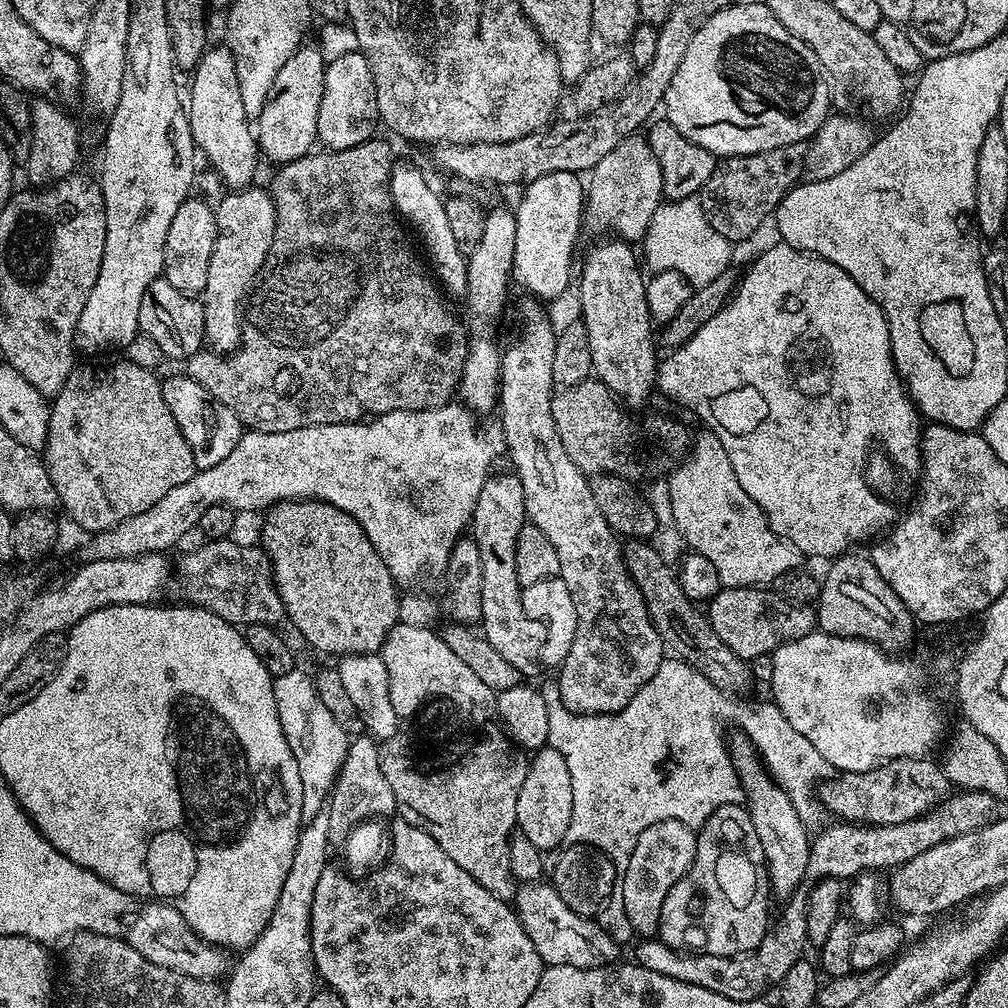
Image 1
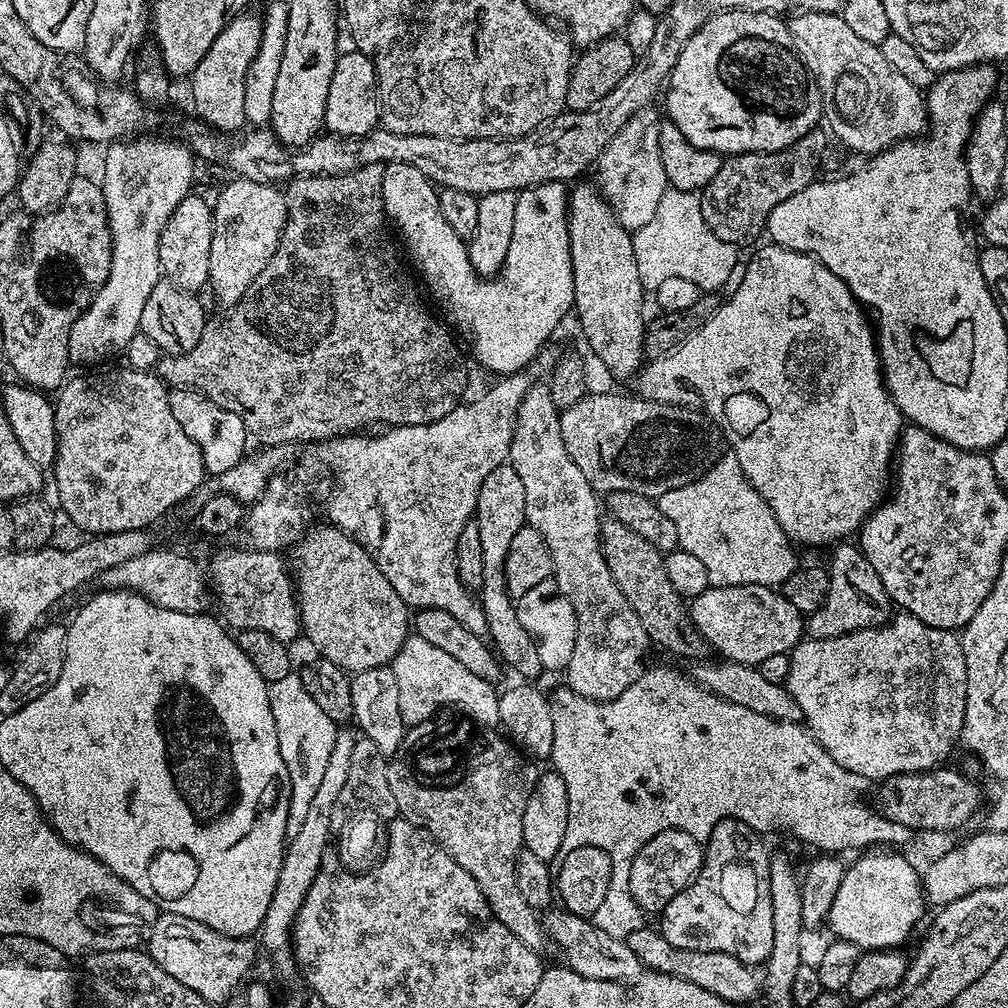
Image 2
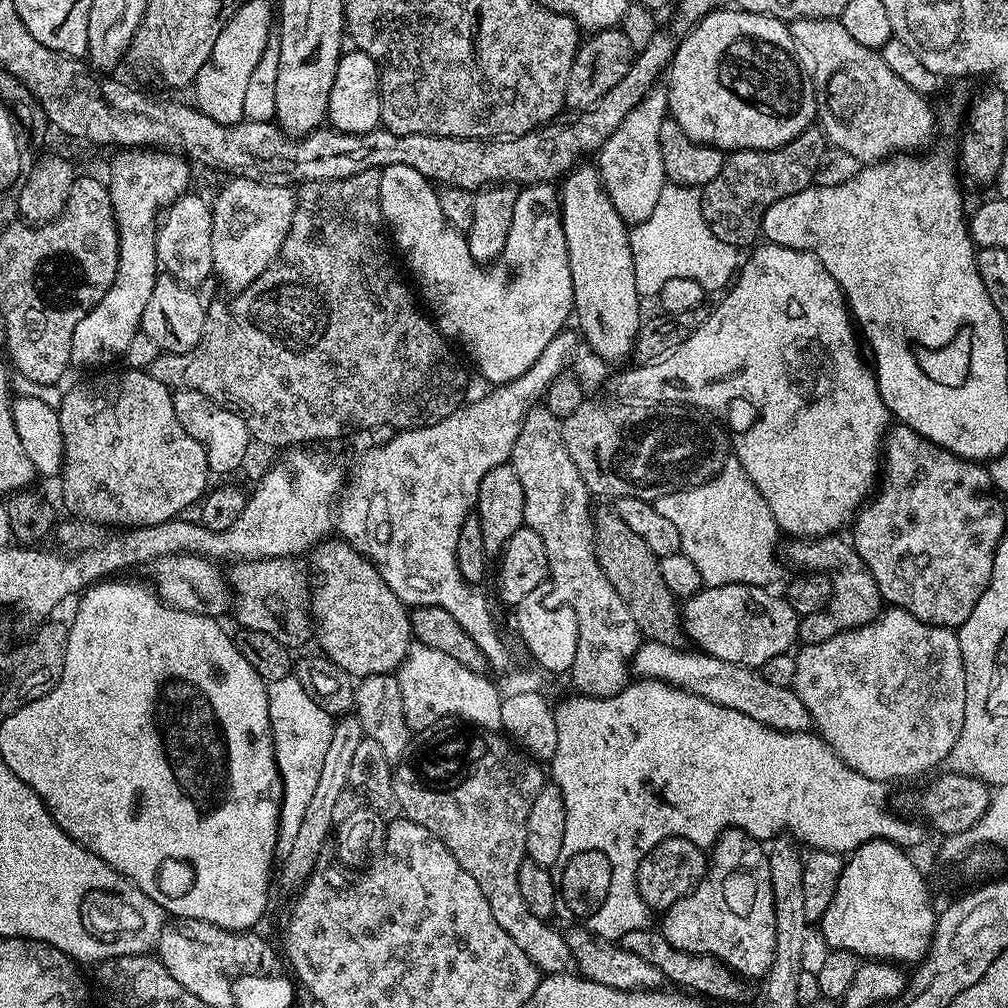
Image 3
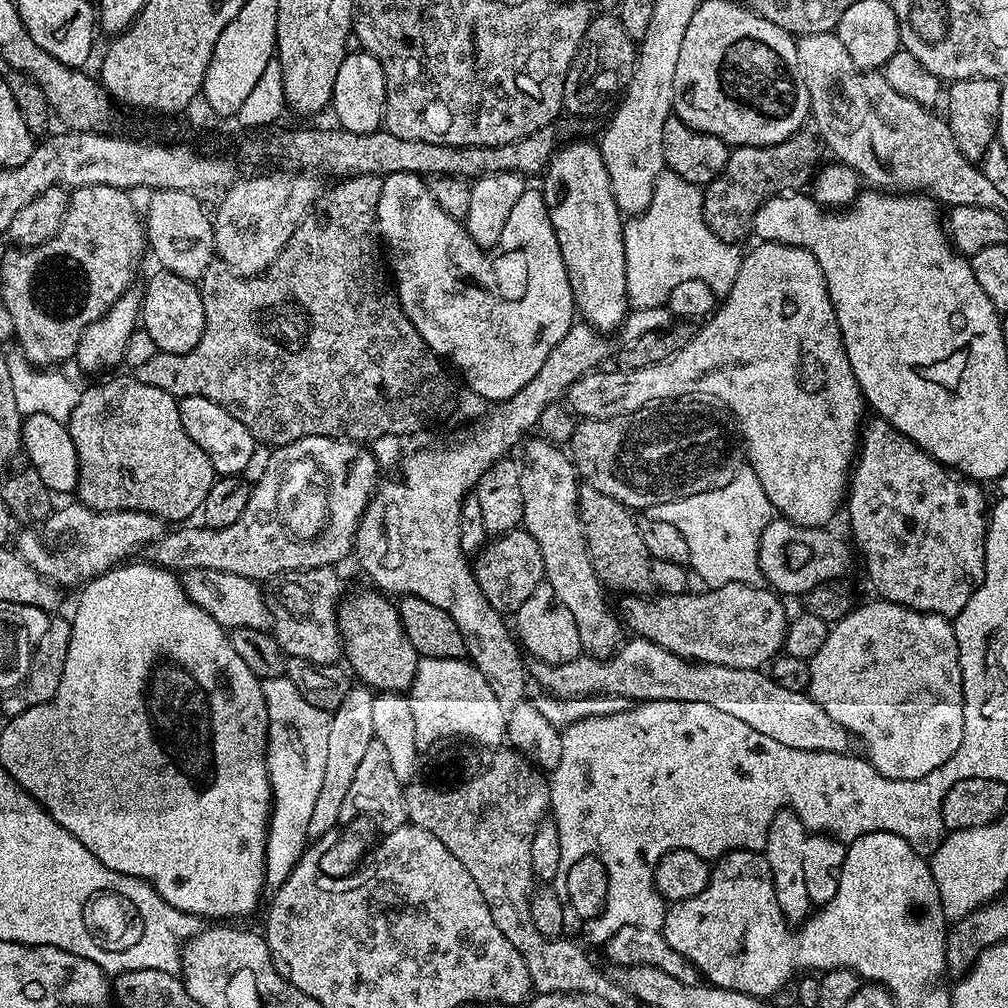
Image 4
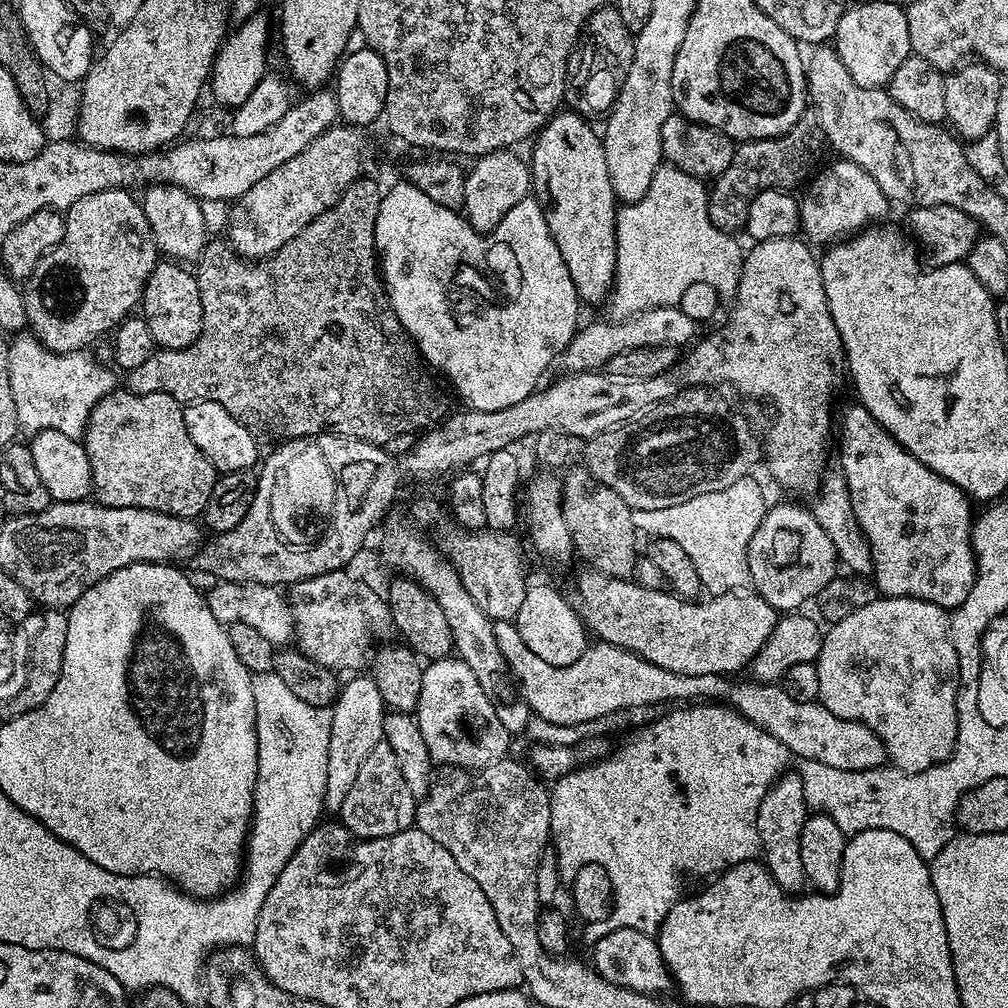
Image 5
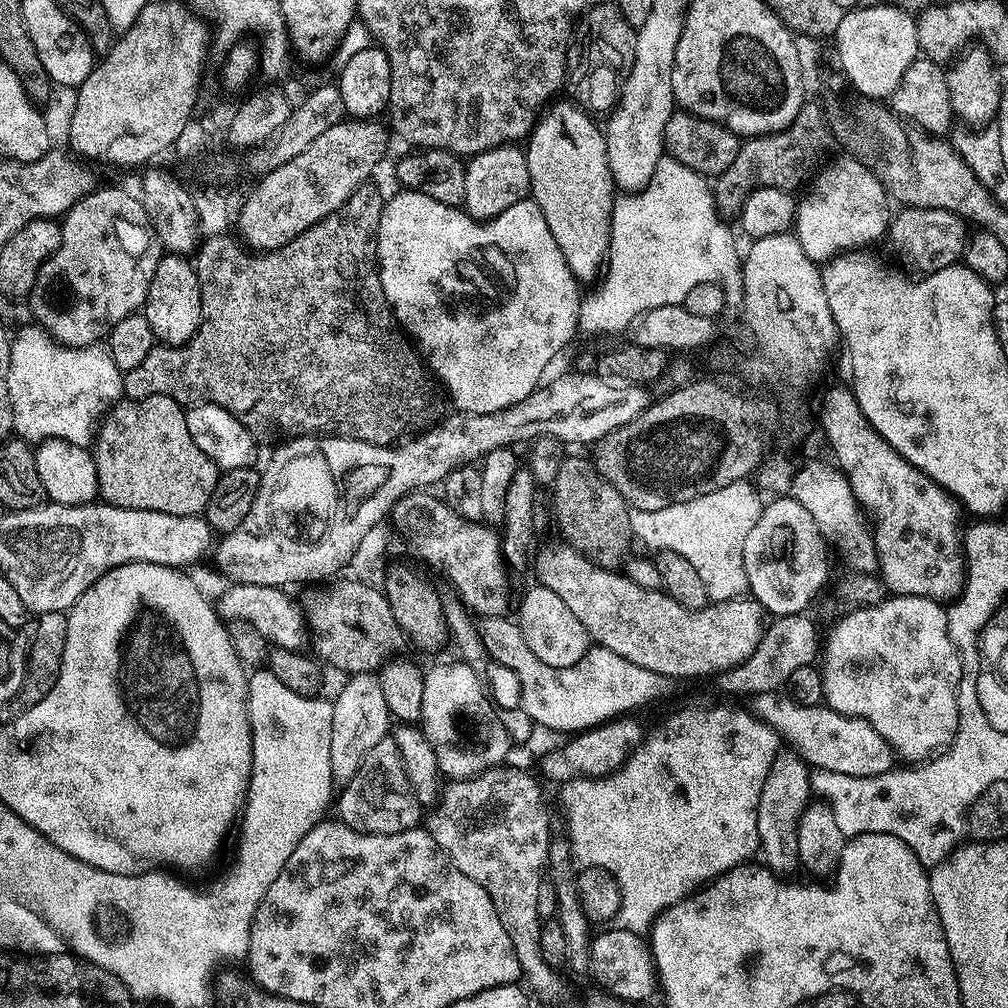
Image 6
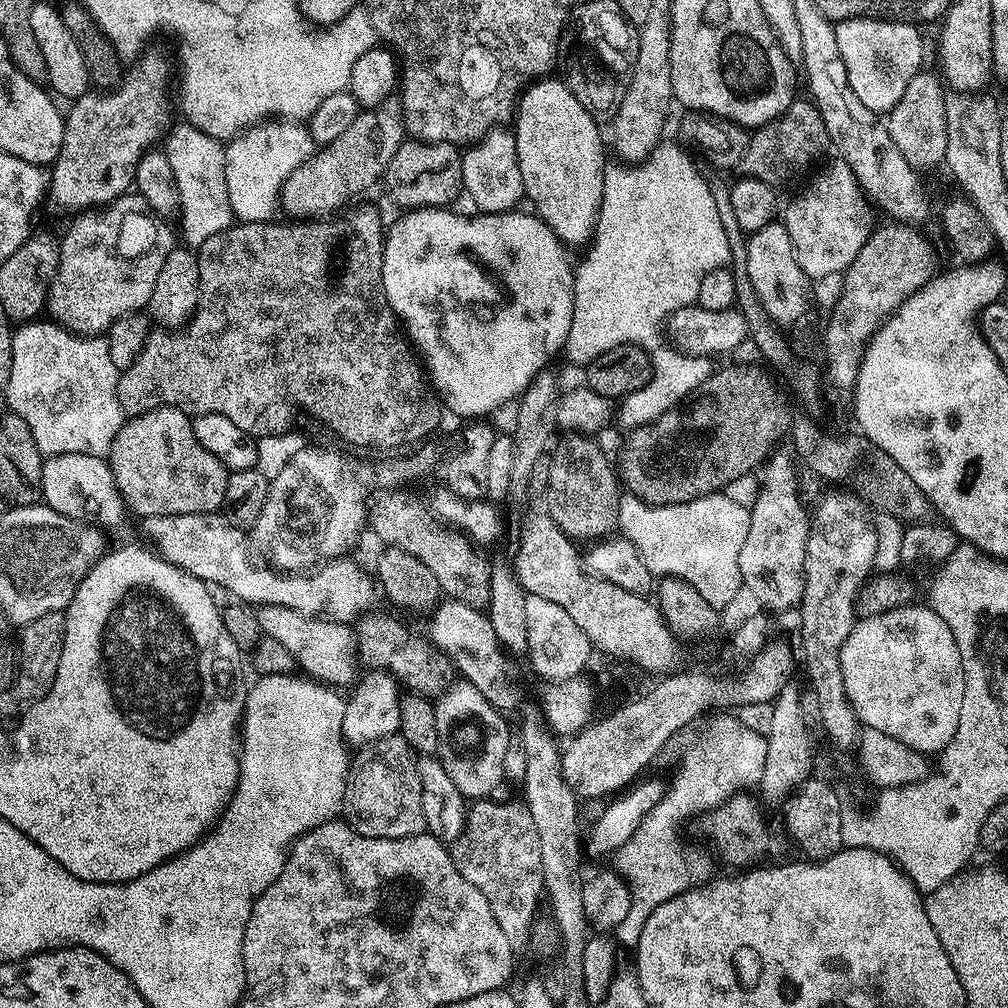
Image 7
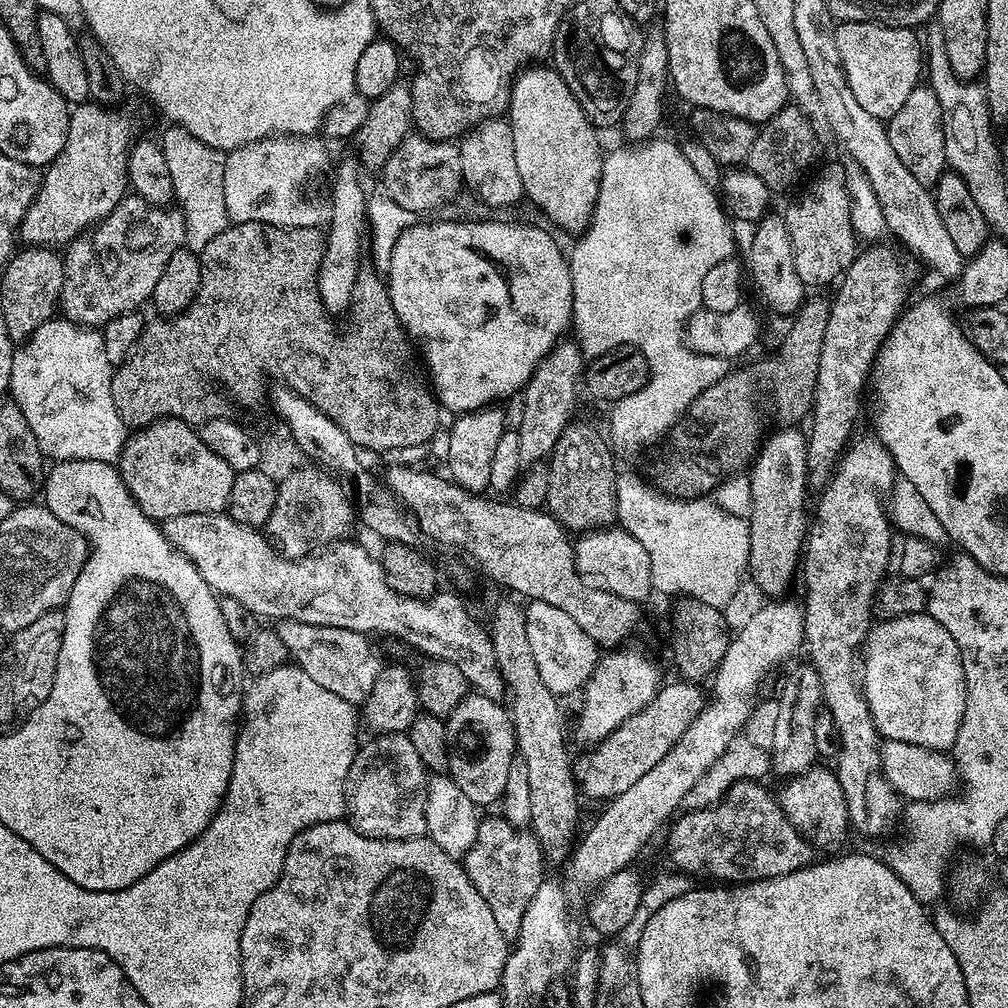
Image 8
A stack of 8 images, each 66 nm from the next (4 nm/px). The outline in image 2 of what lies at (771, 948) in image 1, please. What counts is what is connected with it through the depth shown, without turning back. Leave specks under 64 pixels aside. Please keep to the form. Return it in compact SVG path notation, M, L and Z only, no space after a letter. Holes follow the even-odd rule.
M645 926L634 930L626 939L630 950L638 956L641 965L664 976L680 978L693 982L708 993L740 1006L752 1001L763 991L763 973L755 966L742 963L740 959L721 951L686 950L682 947L670 946L665 936L655 927Z

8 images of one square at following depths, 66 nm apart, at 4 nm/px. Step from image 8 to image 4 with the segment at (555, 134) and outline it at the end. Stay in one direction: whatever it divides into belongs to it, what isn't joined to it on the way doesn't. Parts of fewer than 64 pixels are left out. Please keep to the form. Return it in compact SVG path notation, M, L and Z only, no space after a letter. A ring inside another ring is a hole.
M584 138L557 147L556 155L542 173L543 180L544 201L562 250L576 311L600 332L615 333L630 311L626 290L625 221L616 204L610 174L606 174L606 162L602 162L599 147L595 143L587 144Z

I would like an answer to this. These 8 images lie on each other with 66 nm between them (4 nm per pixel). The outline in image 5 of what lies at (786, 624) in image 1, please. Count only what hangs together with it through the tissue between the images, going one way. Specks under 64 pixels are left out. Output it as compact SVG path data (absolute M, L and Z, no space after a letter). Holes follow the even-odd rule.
M584 570L584 573L576 580L576 596L580 599L580 604L578 603L580 619L583 620L587 631L591 633L597 641L604 641L615 647L620 647L626 651L633 652L635 655L645 659L646 662L670 670L674 674L690 674L691 676L694 674L718 674L719 676L733 674L732 672L738 671L739 668L747 669L752 661L756 659L756 655L760 653L764 643L770 638L772 631L776 629L778 612L771 599L763 600L760 596L747 596L748 594L747 591L737 590L734 592L727 592L721 596L708 596L697 602L696 600L684 600L681 596L677 596L664 588L659 588L658 590L644 588L639 582L632 578L627 580L614 580L611 576L607 576L606 574L602 574L595 570Z

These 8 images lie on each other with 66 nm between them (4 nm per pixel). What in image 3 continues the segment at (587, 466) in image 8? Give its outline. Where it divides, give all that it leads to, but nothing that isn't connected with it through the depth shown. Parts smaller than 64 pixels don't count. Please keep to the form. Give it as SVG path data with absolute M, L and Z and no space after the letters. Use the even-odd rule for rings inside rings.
M611 507L595 513L592 529L596 543L598 566L602 566L602 574L610 581L610 586L618 590L618 598L626 602L630 614L634 614L634 622L638 626L641 637L679 648L685 643L686 637L682 627L682 612L674 594L670 594L666 582L662 582L662 570L657 556L618 518Z

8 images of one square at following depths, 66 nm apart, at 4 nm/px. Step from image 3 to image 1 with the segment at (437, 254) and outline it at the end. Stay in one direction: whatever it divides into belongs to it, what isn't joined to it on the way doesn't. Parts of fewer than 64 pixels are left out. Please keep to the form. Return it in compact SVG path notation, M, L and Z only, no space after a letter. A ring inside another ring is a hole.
M400 162L393 163L392 173L388 179L388 189L392 195L392 204L397 213L410 225L411 231L424 239L424 248L428 251L428 260L432 263L431 271L435 279L442 285L445 293L453 297L463 297L467 293L466 286L466 256L454 242L454 234L450 226L446 226L446 210L444 200L428 185L428 180L416 168L407 168ZM555 172L542 174L536 180L529 180L523 189L524 197L520 205L515 205L518 234L514 242L514 262L512 276L532 296L541 296L544 300L552 300L560 296L568 288L568 279L573 279L572 251L576 248L576 239L580 236L580 219L586 216L586 184L575 172ZM408 220L409 221L408 221ZM436 271L436 272L435 272ZM453 292L453 293L452 293Z

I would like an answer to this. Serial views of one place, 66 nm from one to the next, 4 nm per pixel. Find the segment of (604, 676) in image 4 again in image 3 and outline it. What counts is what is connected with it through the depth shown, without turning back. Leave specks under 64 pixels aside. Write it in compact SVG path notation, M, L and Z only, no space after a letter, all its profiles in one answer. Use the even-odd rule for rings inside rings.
M647 639L640 644L630 666L639 679L657 680L671 688L680 688L691 696L701 696L723 708L738 710L738 714L746 714L754 718L754 722L762 722L779 732L807 732L813 727L811 714L791 687L783 688L767 680L757 669L722 662L722 658L714 658L699 650L684 651L683 647L671 648L657 640Z

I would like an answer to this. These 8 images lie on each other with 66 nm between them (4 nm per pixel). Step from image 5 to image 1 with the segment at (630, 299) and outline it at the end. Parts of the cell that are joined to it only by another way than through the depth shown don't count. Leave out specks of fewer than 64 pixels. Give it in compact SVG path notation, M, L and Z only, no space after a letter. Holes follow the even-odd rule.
M699 195L661 202L658 210L654 210L654 218L648 220L648 228L642 234L643 240L644 256L642 252L642 260L647 267L648 264L652 267L653 273L677 272L682 274L682 278L688 280L693 289L706 286L706 282L714 282L714 278L718 278L718 274L729 271L731 265L728 263L732 260L733 241L722 238L722 234L718 234L718 230L714 230L714 226L710 226L710 222L702 210Z

